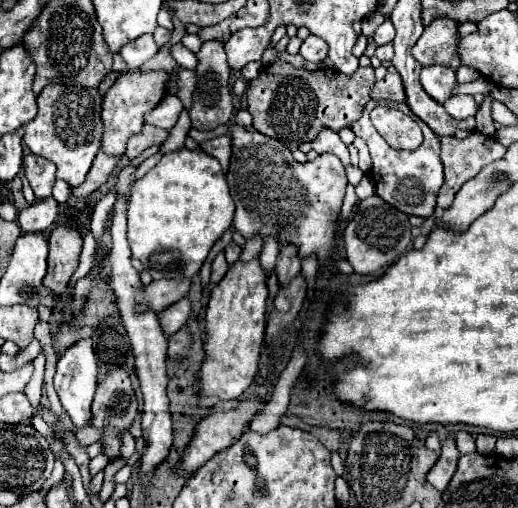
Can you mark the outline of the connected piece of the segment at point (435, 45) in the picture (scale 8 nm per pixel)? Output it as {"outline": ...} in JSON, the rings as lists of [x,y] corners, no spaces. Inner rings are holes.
{"outline":[[[435,19],[425,27],[423,35],[413,47],[413,57],[423,65],[445,65],[451,69],[461,67],[461,57],[457,51],[459,45],[459,23],[455,19]]]}

